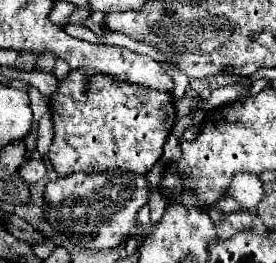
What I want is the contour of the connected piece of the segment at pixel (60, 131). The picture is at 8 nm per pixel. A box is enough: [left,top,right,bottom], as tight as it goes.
[49,69,177,177]

